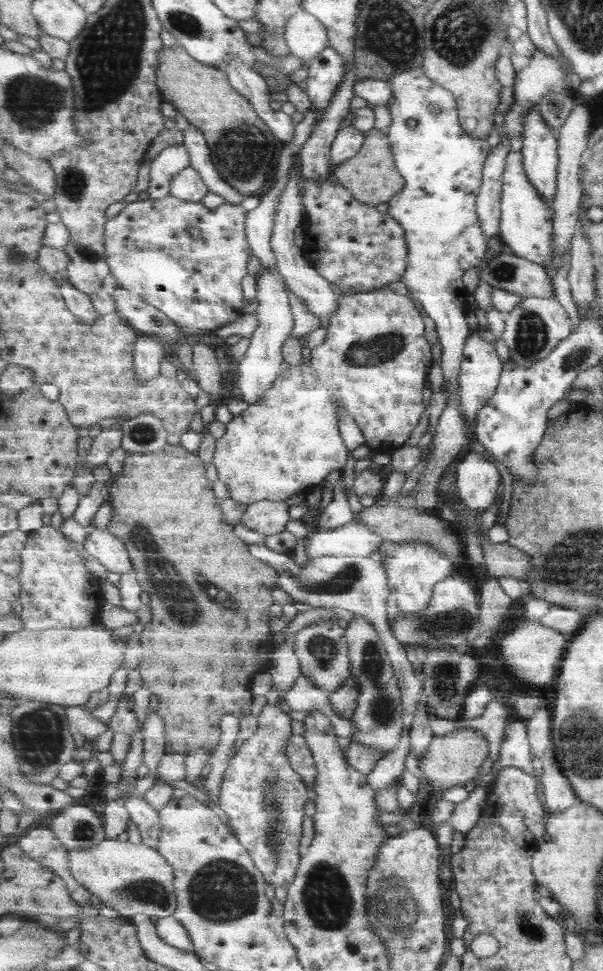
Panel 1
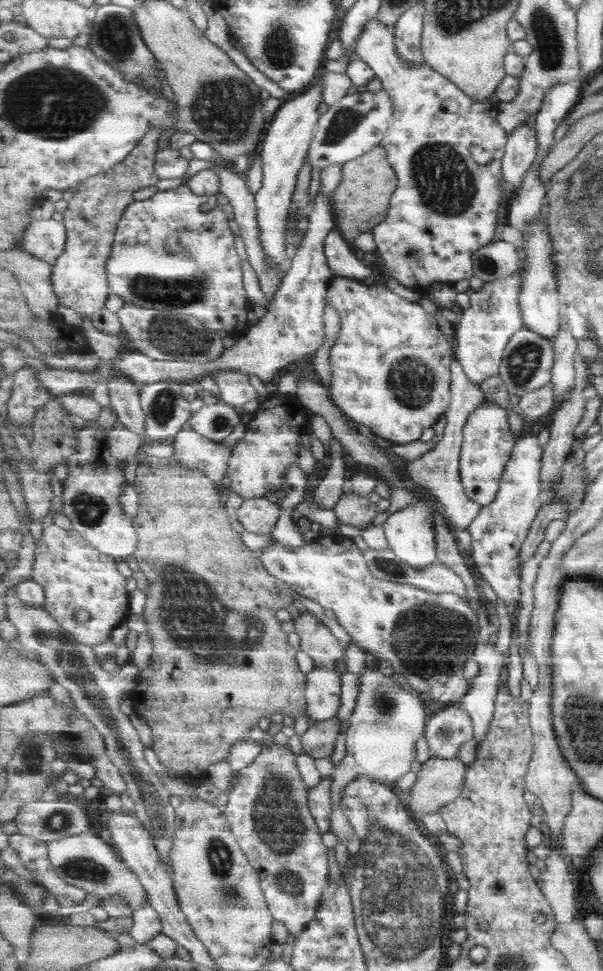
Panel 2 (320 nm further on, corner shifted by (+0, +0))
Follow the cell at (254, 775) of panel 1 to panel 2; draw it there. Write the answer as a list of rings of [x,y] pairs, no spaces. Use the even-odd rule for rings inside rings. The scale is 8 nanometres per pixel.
[[[263,743],[262,745],[264,749],[253,765],[237,774],[239,778],[228,793],[228,805],[224,812],[243,852],[250,859],[250,863],[258,869],[264,895],[274,919],[283,923],[295,938],[305,930],[311,920],[316,918],[316,911],[328,887],[329,856],[327,846],[324,846],[321,840],[317,821],[313,820],[313,814],[309,812],[307,806],[309,789],[297,768],[297,755],[293,754],[287,745],[283,747],[274,743],[271,746]]]

